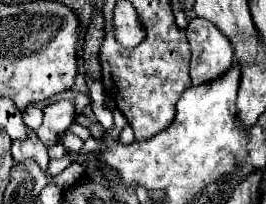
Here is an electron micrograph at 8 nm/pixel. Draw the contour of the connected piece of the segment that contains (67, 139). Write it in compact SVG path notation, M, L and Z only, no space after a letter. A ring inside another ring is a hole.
M65 132L60 135L60 143L63 144L66 149L69 147L71 151L75 152L80 150L84 145L82 139L70 132Z

